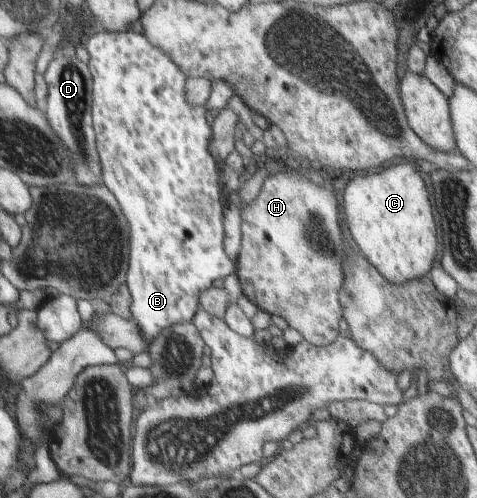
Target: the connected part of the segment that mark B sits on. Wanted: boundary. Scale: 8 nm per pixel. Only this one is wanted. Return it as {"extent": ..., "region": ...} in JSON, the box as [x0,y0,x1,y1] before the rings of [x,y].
{"extent":[82,32,234,349],"region":[[[98,32],[97,34],[92,34],[84,36],[84,43],[82,45],[85,47],[88,55],[90,55],[90,61],[88,61],[88,69],[91,73],[91,120],[92,127],[95,133],[95,144],[96,144],[96,153],[99,159],[99,168],[101,169],[101,175],[104,181],[107,190],[112,193],[116,198],[118,205],[120,206],[121,212],[125,215],[127,222],[129,223],[129,252],[128,252],[128,269],[126,272],[126,283],[125,287],[129,291],[131,297],[131,304],[129,307],[131,317],[130,319],[137,325],[140,337],[146,343],[146,349],[148,344],[151,344],[164,329],[168,329],[171,325],[190,322],[193,319],[193,316],[197,313],[197,308],[199,307],[199,293],[203,289],[206,289],[208,286],[212,285],[214,279],[223,278],[227,275],[234,274],[234,267],[232,267],[232,261],[228,259],[226,253],[224,253],[224,231],[222,231],[222,207],[226,203],[227,199],[222,197],[222,191],[220,191],[220,185],[218,185],[218,169],[216,169],[216,159],[212,159],[212,140],[210,139],[210,125],[206,123],[207,117],[204,117],[204,109],[202,106],[192,106],[189,103],[188,95],[185,93],[185,81],[187,76],[181,72],[181,69],[178,69],[177,64],[169,58],[168,54],[162,53],[157,47],[150,45],[150,42],[141,34],[133,32]]]}

